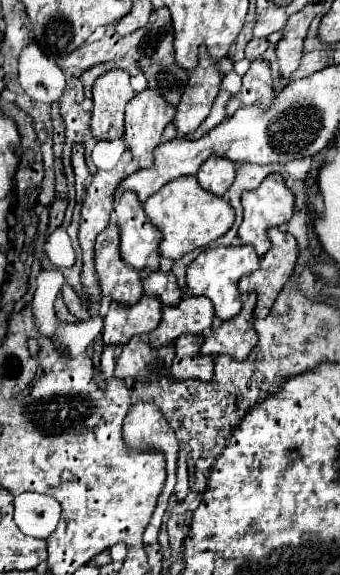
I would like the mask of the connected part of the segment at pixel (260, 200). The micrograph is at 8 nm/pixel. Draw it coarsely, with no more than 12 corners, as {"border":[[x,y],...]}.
{"border":[[279,173],[241,197],[237,237],[263,257],[267,229],[293,217],[295,197]]}

